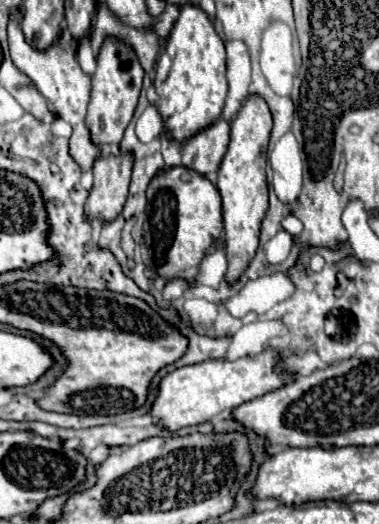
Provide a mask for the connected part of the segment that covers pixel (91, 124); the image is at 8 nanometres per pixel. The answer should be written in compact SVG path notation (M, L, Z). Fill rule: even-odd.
M108 39L96 59L96 73L92 77L92 99L86 115L86 129L90 131L90 139L94 145L118 145L122 141L122 135L138 103L142 77L144 69L140 67L136 55L132 55L132 49L116 43L116 39Z

